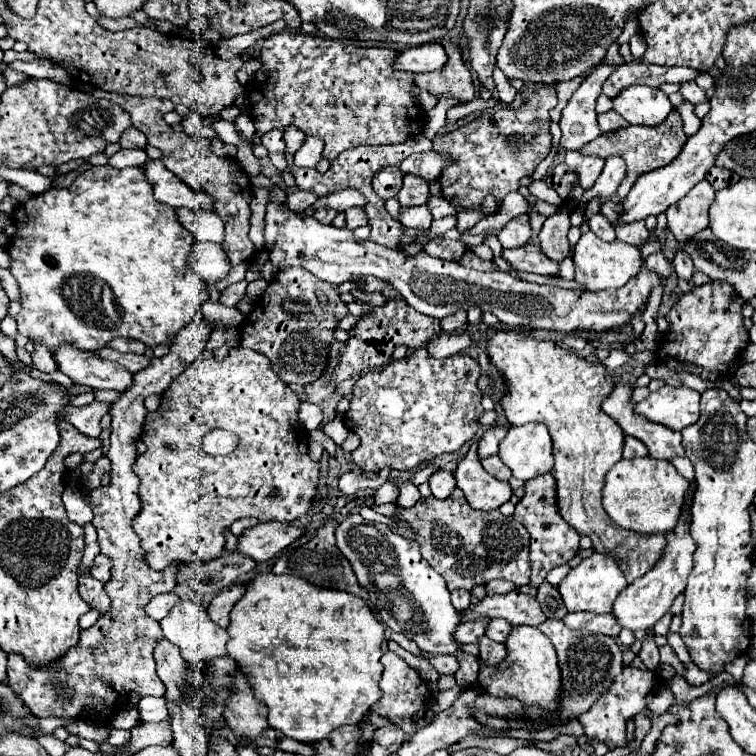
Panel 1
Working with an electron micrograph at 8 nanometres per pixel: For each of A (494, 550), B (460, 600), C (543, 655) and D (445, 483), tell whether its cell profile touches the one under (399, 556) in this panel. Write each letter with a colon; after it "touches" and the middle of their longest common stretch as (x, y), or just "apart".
A: touches (432, 566)
B: touches (452, 602)
C: touches (478, 670)
D: apart

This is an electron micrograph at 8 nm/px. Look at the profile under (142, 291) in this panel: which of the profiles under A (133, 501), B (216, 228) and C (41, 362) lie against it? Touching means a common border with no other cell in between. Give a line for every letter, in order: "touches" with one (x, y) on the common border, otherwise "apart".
A: touches (184, 326)
B: touches (184, 226)
C: touches (43, 345)

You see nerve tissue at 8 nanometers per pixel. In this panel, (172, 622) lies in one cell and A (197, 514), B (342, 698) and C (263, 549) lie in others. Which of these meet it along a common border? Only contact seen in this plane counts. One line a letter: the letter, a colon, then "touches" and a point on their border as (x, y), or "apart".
A: apart
B: touches (227, 641)
C: apart

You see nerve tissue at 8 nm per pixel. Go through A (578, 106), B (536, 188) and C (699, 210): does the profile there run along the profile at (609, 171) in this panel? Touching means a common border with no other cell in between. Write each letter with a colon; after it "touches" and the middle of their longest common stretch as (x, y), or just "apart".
A: apart
B: apart
C: apart

